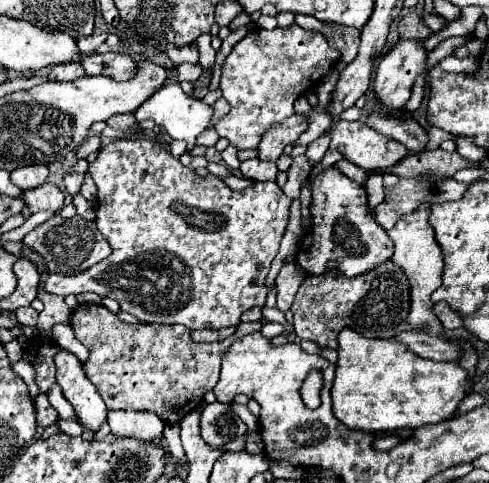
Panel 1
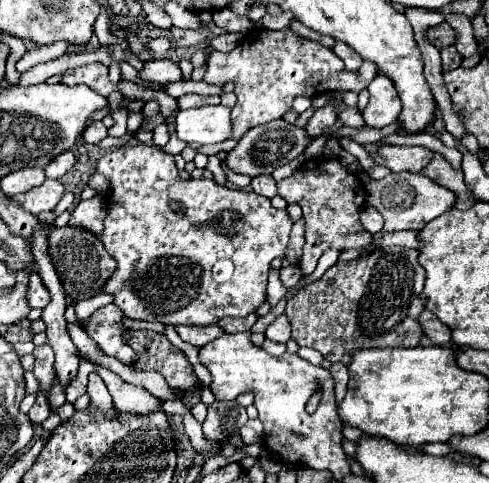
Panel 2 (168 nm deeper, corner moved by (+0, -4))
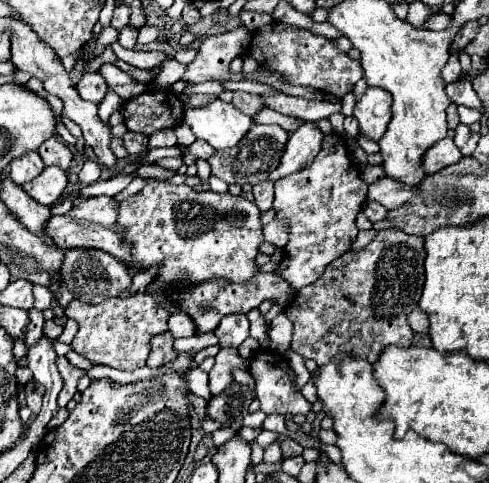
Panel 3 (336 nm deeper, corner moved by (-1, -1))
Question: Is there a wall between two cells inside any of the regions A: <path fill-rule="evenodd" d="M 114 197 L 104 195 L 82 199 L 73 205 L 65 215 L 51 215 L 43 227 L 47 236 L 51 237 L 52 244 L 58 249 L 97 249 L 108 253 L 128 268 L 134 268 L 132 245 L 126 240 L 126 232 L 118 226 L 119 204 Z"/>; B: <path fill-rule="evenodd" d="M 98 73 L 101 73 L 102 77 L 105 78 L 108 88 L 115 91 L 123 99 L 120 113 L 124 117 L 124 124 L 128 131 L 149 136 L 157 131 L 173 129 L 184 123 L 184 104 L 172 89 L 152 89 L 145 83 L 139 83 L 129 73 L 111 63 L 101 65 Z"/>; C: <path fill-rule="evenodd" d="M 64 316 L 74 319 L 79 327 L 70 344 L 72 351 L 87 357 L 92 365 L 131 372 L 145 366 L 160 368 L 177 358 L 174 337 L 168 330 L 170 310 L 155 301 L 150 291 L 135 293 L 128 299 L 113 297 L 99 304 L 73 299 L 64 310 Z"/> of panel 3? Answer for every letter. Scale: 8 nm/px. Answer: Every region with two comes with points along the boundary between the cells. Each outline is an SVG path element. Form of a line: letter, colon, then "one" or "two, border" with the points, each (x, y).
A: one
B: two, border (149, 87), (147, 90), (123, 100)
C: two, border (167, 330), (159, 332), (150, 341), (149, 352), (145, 361), (146, 365)

